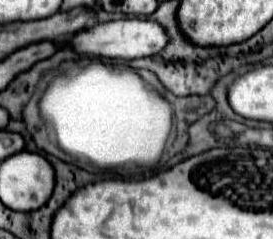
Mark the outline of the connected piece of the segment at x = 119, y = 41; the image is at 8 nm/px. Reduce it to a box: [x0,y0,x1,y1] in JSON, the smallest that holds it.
[70,19,170,59]

